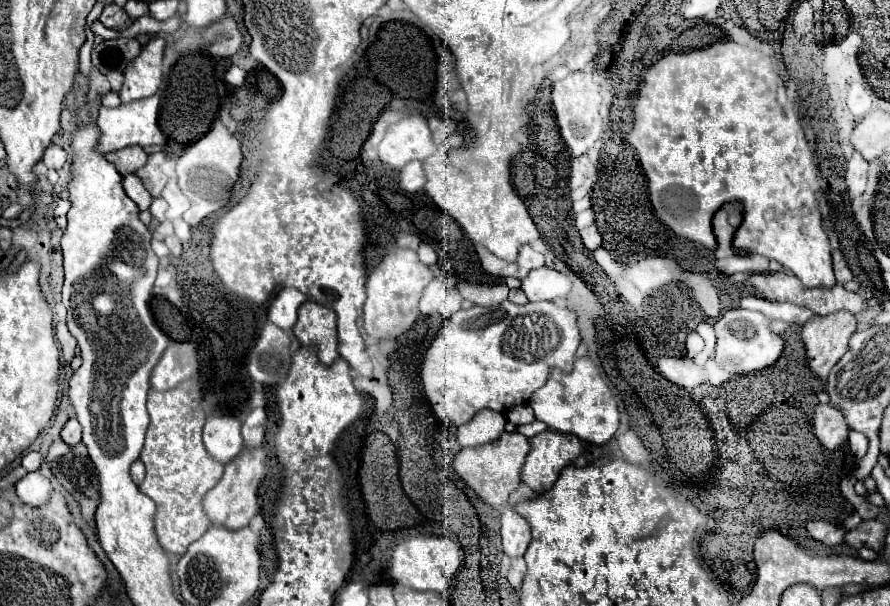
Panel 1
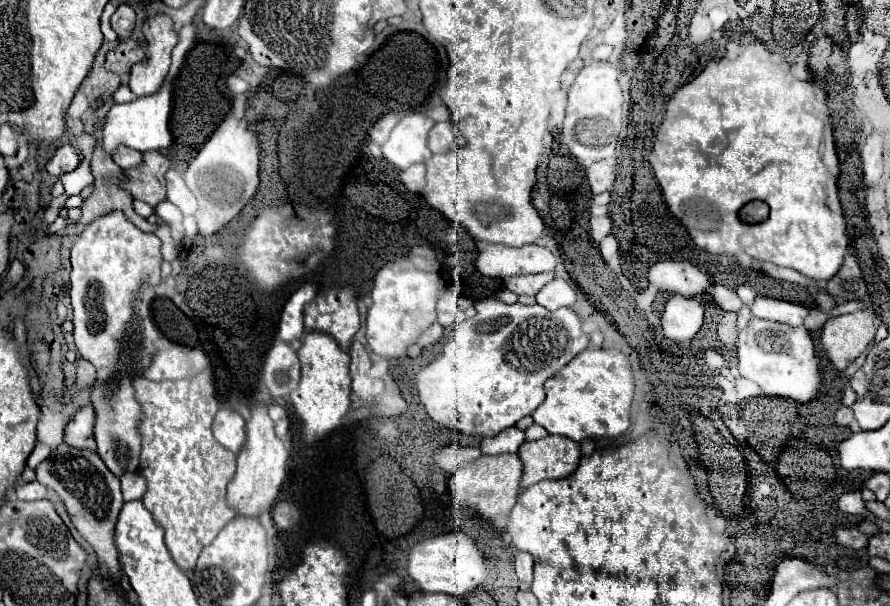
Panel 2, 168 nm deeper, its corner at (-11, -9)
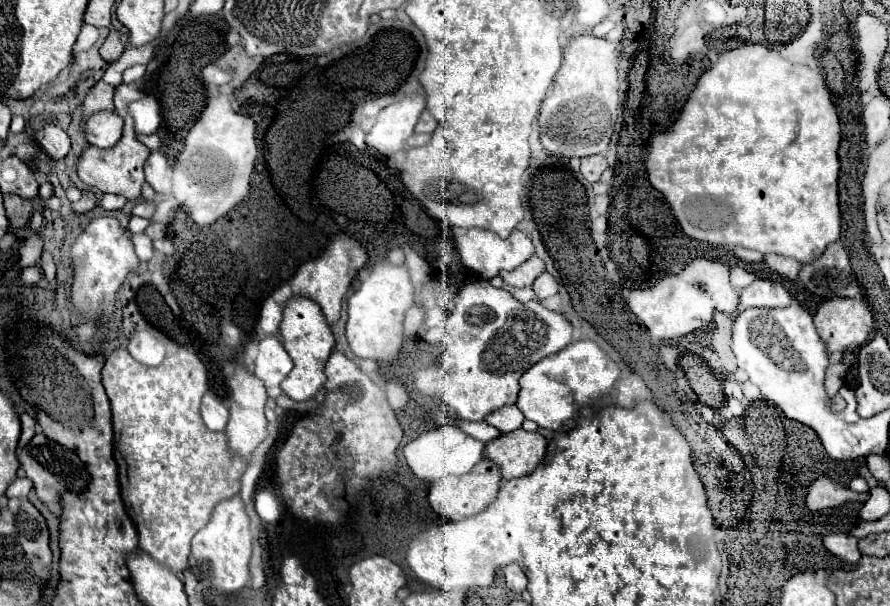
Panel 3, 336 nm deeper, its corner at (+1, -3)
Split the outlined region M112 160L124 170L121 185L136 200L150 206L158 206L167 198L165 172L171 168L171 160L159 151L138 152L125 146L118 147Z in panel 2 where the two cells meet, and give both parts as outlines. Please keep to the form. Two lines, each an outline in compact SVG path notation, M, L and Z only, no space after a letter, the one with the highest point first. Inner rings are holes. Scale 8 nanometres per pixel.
M125 146L118 147L113 153L112 160L123 170L130 170L133 167L141 166L143 153Z
M159 151L143 153L141 166L124 170L121 185L136 200L142 200L150 206L158 206L167 198L165 190L165 172L171 168L171 160Z

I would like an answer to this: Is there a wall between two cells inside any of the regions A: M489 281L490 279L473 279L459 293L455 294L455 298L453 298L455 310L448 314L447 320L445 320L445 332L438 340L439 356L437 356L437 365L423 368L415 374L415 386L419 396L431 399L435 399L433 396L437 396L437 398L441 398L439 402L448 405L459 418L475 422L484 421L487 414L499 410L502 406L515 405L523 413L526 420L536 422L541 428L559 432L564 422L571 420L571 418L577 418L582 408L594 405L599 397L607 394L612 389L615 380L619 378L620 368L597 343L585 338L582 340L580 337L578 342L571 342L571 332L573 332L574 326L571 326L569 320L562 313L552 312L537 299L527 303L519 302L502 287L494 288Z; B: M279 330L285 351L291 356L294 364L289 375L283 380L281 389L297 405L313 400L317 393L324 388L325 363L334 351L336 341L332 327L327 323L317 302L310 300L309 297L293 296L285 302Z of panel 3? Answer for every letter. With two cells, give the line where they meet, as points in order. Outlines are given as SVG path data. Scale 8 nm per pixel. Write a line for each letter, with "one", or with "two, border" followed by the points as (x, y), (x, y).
A: two, border (571, 342), (567, 343), (557, 352), (539, 359), (517, 380), (519, 388), (515, 404)
B: one

